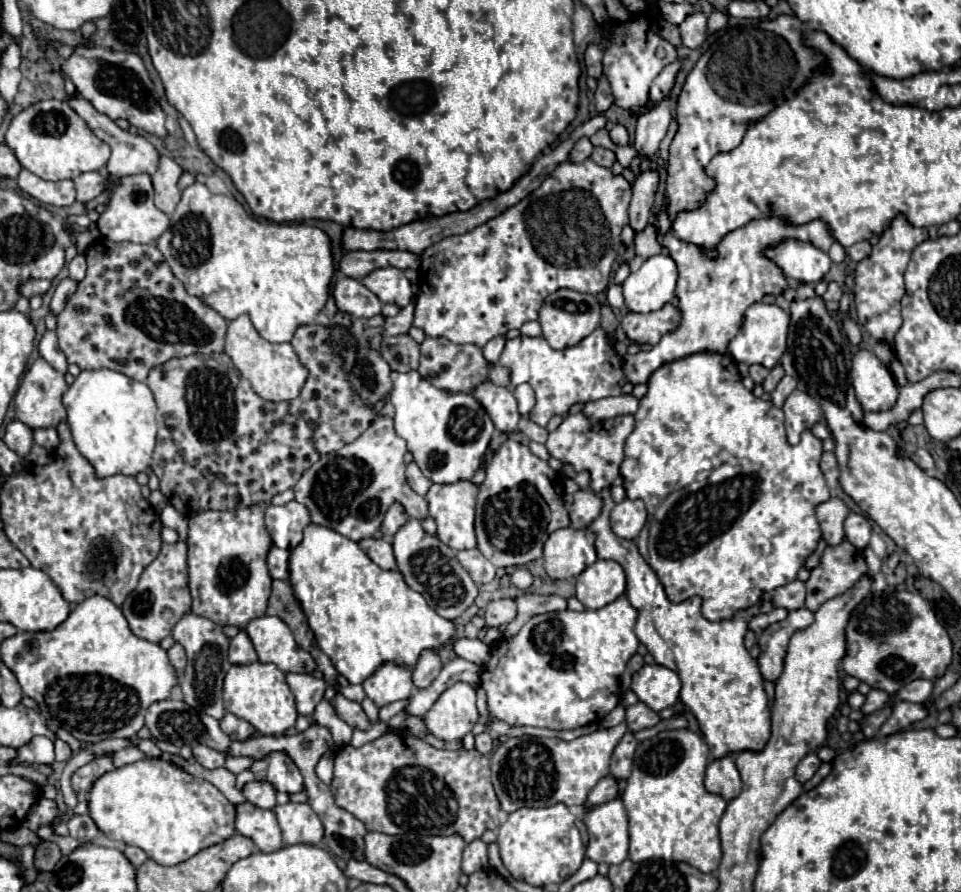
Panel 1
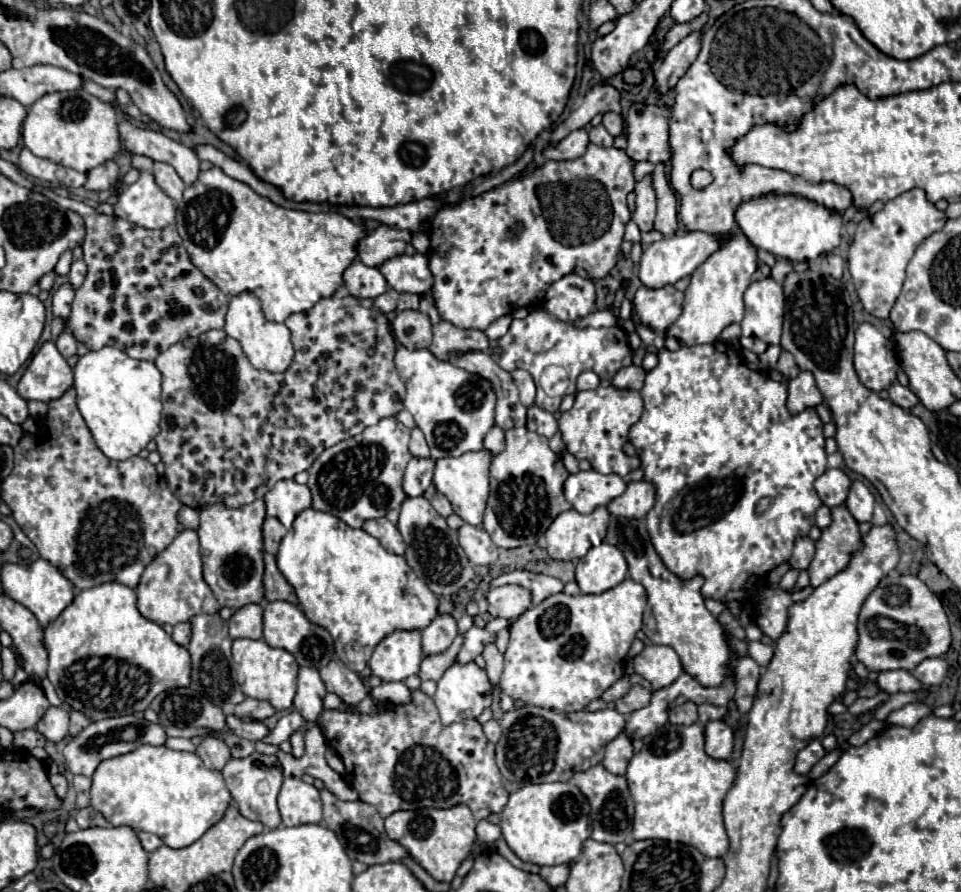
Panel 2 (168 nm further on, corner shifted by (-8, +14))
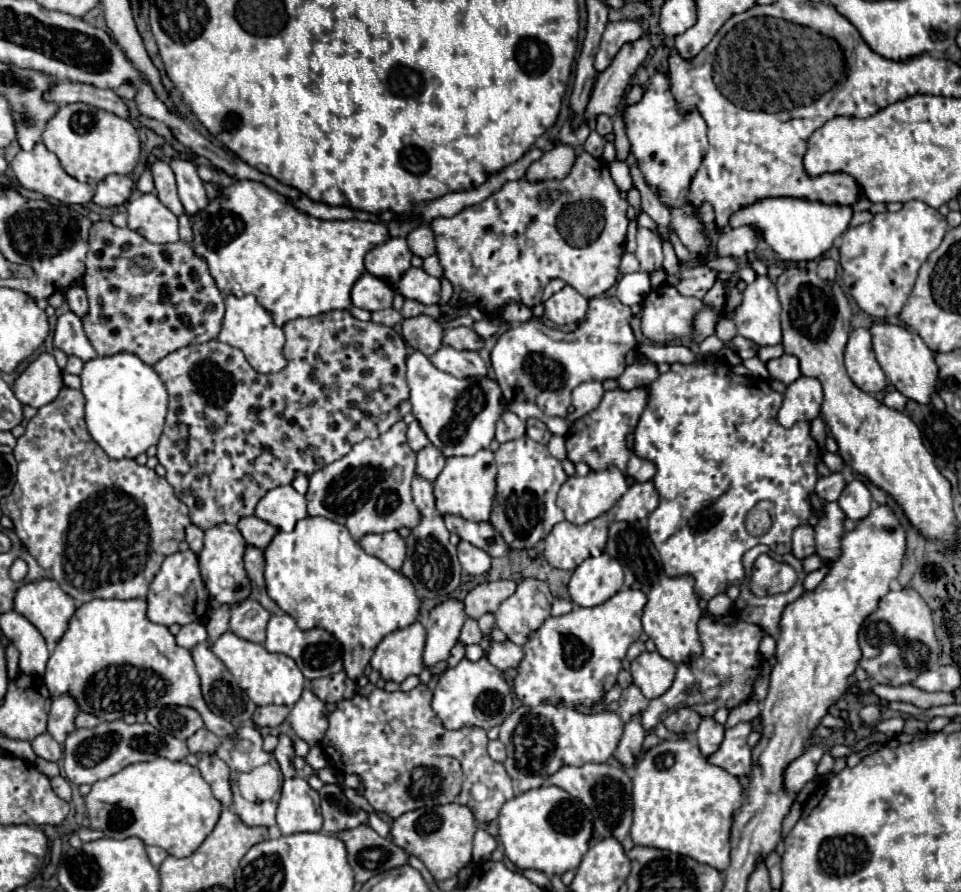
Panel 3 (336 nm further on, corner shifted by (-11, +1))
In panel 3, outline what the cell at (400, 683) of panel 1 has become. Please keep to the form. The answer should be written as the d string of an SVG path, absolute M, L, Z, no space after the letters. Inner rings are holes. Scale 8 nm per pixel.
M420 621L404 629L388 633L380 645L374 649L370 659L372 669L380 671L380 677L386 681L402 683L408 675L420 675L422 651L426 643L426 629Z

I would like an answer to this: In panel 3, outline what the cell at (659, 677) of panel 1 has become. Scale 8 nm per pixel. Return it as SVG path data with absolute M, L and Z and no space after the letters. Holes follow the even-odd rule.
M644 651L630 663L630 673L634 679L634 685L640 687L640 691L648 699L656 699L662 693L668 691L668 687L674 681L676 665L662 657L658 651Z

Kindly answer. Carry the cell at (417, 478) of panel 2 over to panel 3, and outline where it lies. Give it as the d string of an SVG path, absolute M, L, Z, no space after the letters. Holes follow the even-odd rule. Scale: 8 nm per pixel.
M426 445L424 449L420 449L418 453L418 465L416 465L416 473L422 475L428 481L434 481L438 477L438 473L444 467L446 457L440 453L440 449L436 449L434 445Z

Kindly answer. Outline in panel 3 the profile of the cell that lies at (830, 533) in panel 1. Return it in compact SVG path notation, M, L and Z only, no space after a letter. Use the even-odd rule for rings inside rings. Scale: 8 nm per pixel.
M830 473L816 481L816 495L822 501L838 501L844 485L846 485L846 481L840 473Z

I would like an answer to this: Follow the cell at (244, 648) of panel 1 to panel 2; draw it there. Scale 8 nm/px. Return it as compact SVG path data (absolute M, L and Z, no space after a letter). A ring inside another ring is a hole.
M247 604L239 610L229 620L229 636L233 640L237 638L251 638L251 640L261 640L263 638L263 606L261 604Z

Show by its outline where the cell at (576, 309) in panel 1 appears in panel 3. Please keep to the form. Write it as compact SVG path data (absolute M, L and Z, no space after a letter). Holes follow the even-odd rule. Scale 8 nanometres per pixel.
M564 285L558 293L544 301L544 315L556 325L574 325L578 323L588 309L588 299L582 297L570 285Z

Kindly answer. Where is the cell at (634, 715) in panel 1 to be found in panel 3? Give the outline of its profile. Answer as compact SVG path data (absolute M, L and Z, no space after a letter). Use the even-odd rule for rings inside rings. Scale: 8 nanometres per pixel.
M636 685L622 689L622 697L620 697L618 703L620 703L620 719L624 723L630 721L632 715L642 713L648 707L648 699L642 695L642 691Z

